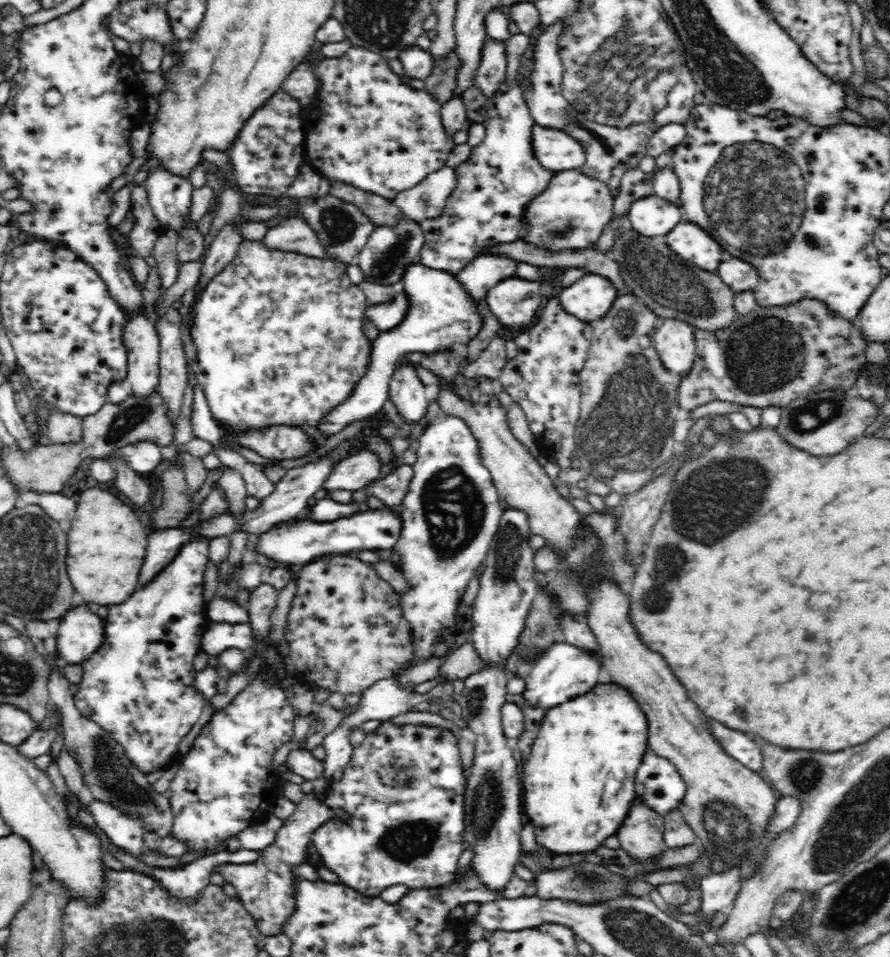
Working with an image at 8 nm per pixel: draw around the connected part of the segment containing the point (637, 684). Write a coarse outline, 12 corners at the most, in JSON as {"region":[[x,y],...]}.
{"region":[[604,580],[586,623],[650,747],[687,793],[678,809],[715,871],[764,870],[768,778],[732,758]]}

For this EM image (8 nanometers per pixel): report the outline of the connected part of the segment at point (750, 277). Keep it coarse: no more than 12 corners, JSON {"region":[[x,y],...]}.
{"region":[[726,256],[716,273],[735,293],[752,291],[756,267]]}

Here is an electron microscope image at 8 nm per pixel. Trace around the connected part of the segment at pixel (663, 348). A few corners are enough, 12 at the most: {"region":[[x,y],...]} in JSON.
{"region":[[665,319],[651,338],[663,366],[681,378],[695,365],[694,331]]}

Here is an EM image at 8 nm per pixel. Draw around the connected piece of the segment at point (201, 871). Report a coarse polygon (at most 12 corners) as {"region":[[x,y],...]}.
{"region":[[112,842],[114,857],[170,895],[191,901],[210,884],[205,856],[171,870],[152,868]]}

